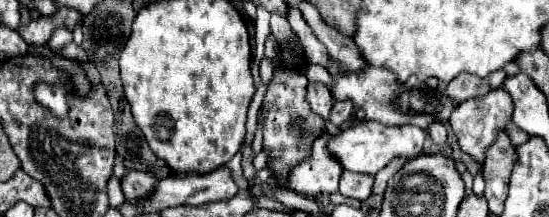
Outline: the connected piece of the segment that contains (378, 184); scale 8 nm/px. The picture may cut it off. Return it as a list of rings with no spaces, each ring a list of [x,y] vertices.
[[[404,157],[395,158],[385,168],[379,171],[374,176],[372,194],[383,195],[386,190],[389,179],[393,177],[393,175],[397,171],[399,171],[407,161],[408,159]]]

